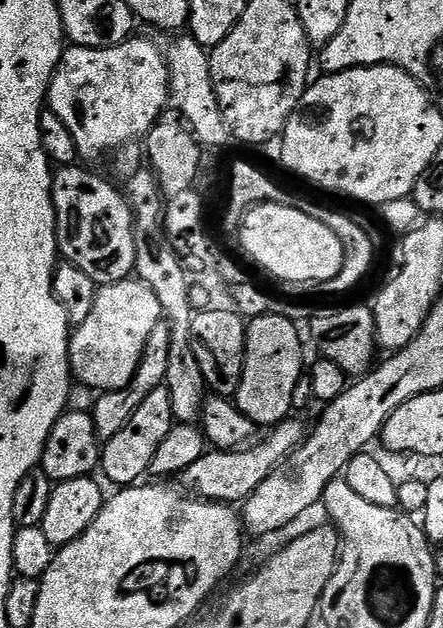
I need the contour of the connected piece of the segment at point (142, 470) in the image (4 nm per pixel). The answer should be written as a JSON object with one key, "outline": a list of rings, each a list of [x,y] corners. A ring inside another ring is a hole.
{"outline":[[[163,387],[150,391],[150,395],[146,395],[146,400],[140,404],[138,411],[130,415],[126,427],[122,427],[122,431],[118,431],[118,435],[114,435],[114,439],[110,439],[103,446],[99,463],[102,473],[104,469],[105,475],[116,484],[116,487],[135,486],[147,474],[150,459],[154,459],[162,439],[170,435],[173,424],[170,391]]]}

